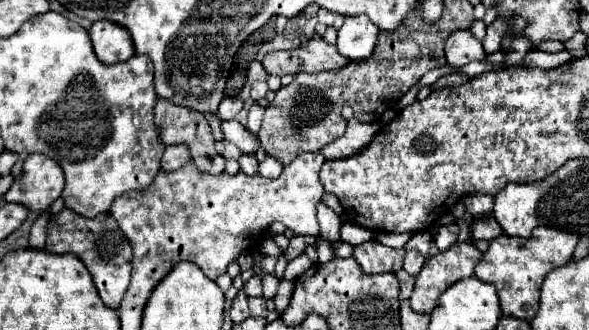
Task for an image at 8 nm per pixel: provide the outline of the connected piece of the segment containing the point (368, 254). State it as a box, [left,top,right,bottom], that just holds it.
[355,240,405,274]

